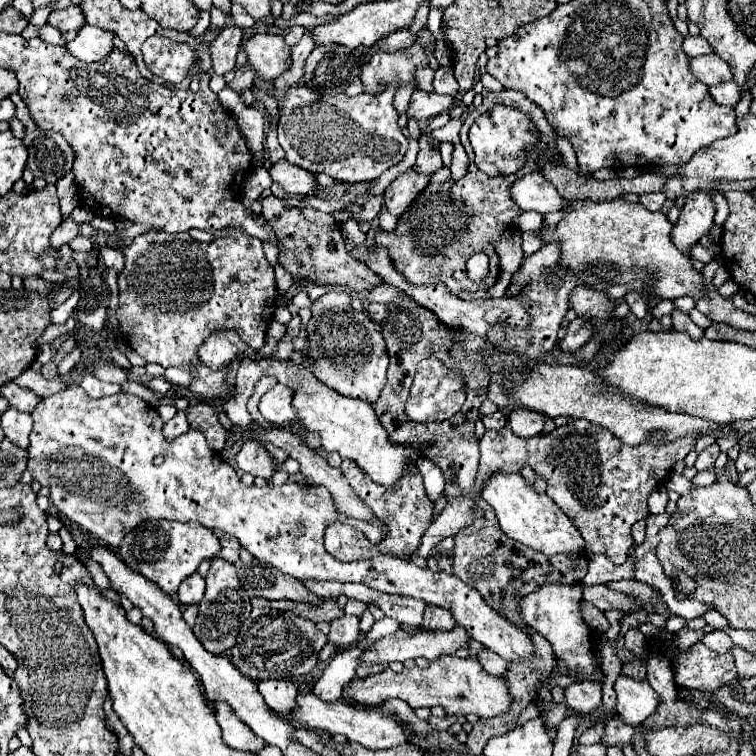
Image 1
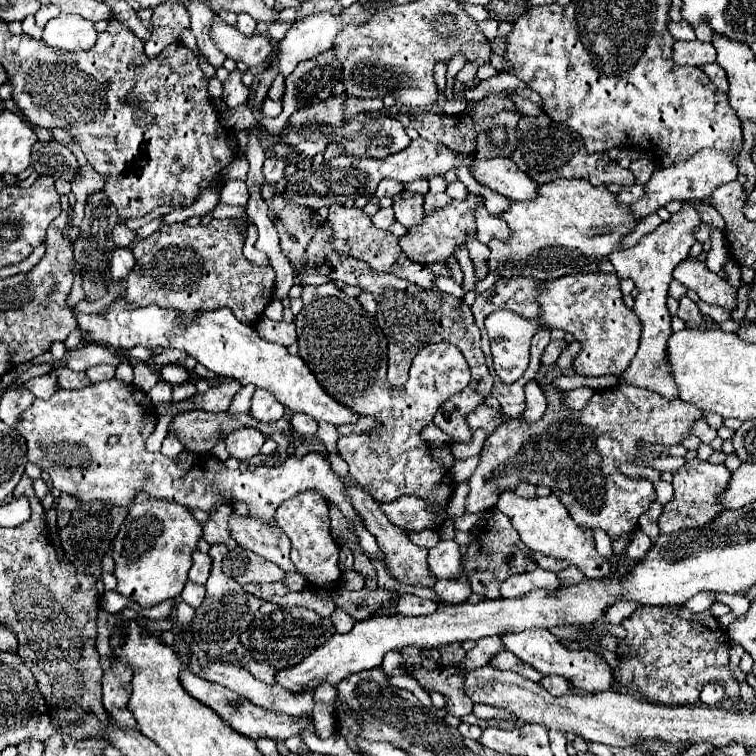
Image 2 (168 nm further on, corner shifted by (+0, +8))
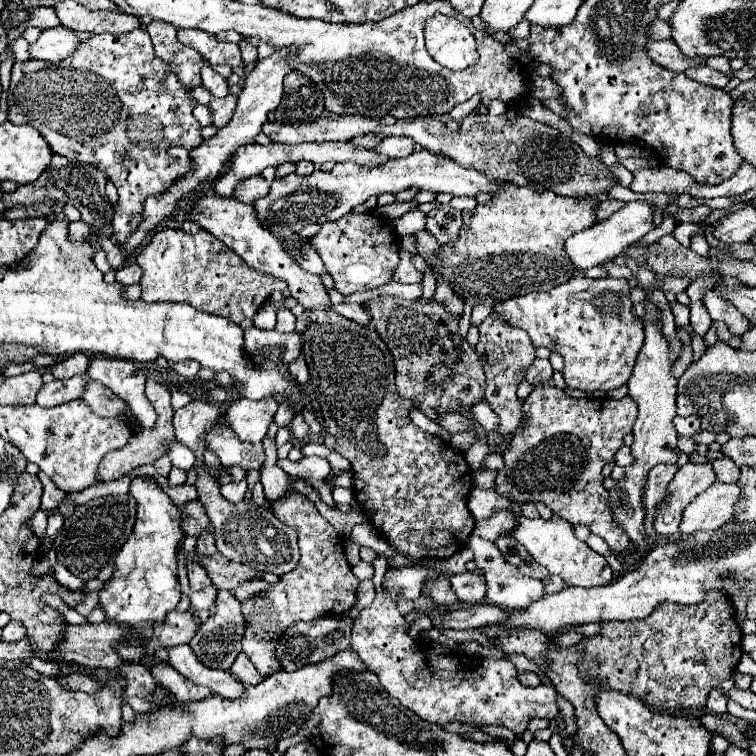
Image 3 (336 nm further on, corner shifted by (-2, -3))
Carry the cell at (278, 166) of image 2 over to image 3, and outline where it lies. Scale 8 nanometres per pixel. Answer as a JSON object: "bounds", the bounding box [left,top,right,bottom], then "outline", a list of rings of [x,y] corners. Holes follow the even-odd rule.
{"bounds":[235,176,271,204],"outline":[[[251,176],[241,186],[235,188],[235,198],[243,200],[245,204],[253,204],[257,198],[267,196],[269,188],[271,188],[271,182],[267,182],[261,176]]]}

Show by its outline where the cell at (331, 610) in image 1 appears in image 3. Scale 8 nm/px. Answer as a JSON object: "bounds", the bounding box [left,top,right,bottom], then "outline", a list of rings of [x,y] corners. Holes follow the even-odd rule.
{"bounds":[235,580,271,602],"outline":[[[265,580],[245,582],[245,584],[241,584],[241,586],[235,590],[235,598],[237,598],[239,602],[247,602],[247,600],[255,598],[259,592],[265,592],[265,590],[269,590],[269,588],[271,588],[271,586],[269,586]]]}

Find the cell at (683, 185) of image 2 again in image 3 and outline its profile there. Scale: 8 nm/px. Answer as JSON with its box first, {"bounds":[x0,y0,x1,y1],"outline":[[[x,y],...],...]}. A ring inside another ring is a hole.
{"bounds":[565,202,655,270],"outline":[[[627,202],[619,212],[615,212],[615,216],[601,220],[595,226],[571,236],[571,240],[565,242],[567,256],[571,258],[571,262],[579,270],[587,270],[587,268],[593,268],[597,264],[607,262],[607,260],[613,260],[615,256],[619,256],[623,252],[623,248],[635,244],[649,230],[655,228],[653,226],[653,210],[655,210],[653,202]]]}

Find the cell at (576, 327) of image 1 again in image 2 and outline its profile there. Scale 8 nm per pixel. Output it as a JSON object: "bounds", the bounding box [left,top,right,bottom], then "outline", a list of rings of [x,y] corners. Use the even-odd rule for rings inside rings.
{"bounds":[541,341,567,365],"outline":[[[549,341],[549,345],[545,347],[545,351],[543,351],[543,355],[541,355],[541,363],[543,365],[553,365],[557,359],[559,359],[559,355],[561,355],[561,351],[567,347],[567,343],[565,341]]]}

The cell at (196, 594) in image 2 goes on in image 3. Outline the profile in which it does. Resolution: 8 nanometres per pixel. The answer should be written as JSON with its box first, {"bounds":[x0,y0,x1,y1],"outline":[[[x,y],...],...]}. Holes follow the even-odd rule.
{"bounds":[181,582,217,612],"outline":[[[185,582],[185,584],[181,584],[181,590],[183,590],[183,594],[189,596],[191,608],[197,610],[197,612],[209,610],[211,604],[213,604],[213,600],[215,600],[215,596],[217,596],[217,588],[215,588],[215,586],[209,586],[209,588],[201,590],[201,592],[191,592],[189,582]]]}

